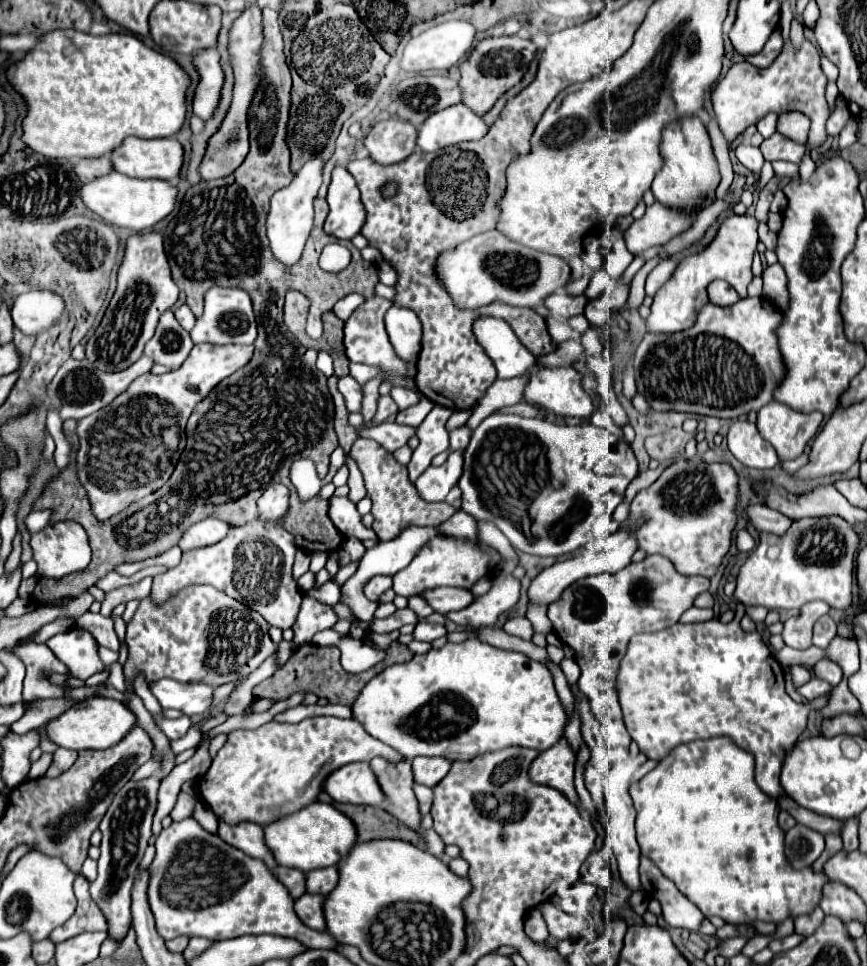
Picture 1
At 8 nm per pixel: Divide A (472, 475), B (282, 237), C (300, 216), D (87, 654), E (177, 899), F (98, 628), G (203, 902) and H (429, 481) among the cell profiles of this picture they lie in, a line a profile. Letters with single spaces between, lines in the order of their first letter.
A
B C
D
E G
F
H

